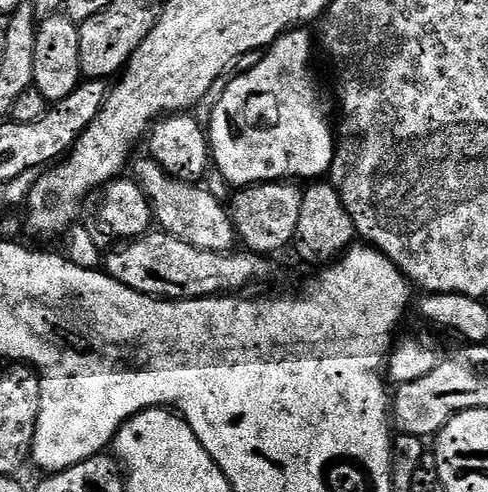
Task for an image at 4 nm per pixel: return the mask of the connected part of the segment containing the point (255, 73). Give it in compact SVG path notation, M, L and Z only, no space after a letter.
M300 27L283 33L273 45L268 46L257 65L240 73L224 89L220 102L212 109L212 122L207 122L206 132L210 157L220 168L220 173L236 187L263 185L265 181L287 182L298 177L320 179L332 168L336 154L334 125L328 122L324 110L324 97L320 85L308 64L312 61L312 41Z

